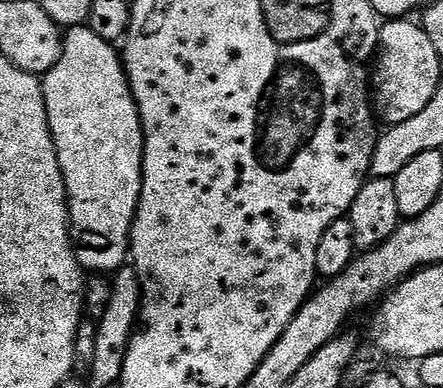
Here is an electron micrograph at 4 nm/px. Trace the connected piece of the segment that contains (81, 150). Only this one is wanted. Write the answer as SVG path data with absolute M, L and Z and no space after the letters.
M87 24L73 26L64 34L64 47L58 64L43 75L42 81L46 116L68 193L72 249L85 271L97 270L105 276L111 275L129 261L132 225L144 179L144 125L128 83L121 51L113 43L102 40L102 36Z

